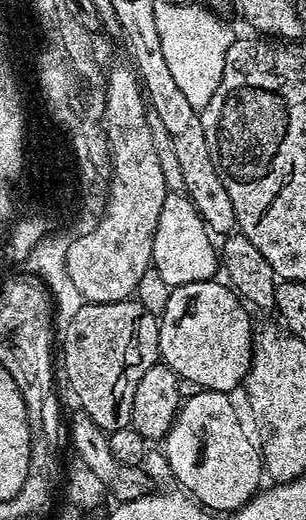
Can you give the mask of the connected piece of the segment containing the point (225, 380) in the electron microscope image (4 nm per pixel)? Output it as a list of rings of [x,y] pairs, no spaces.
[[[214,278],[203,282],[187,282],[187,286],[179,286],[170,291],[167,298],[167,310],[159,317],[159,356],[173,373],[182,381],[197,384],[198,389],[209,389],[232,393],[232,388],[242,387],[245,375],[253,361],[253,342],[255,327],[249,322],[245,313],[246,305],[228,283]]]

